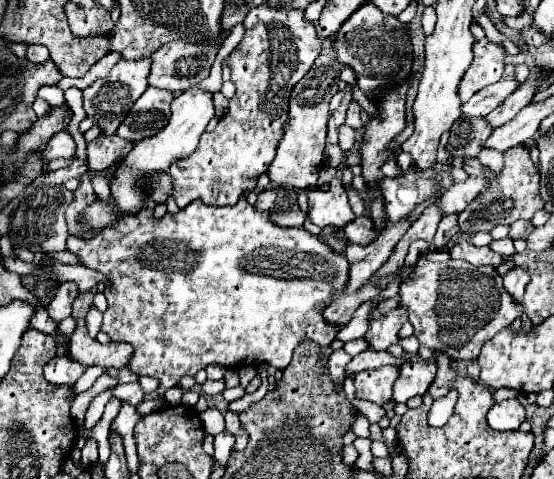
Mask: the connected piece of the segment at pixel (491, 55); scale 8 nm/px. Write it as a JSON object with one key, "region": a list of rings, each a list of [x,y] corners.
{"region":[[[487,38],[475,40],[473,44],[473,64],[465,72],[461,84],[459,84],[459,96],[463,102],[467,102],[477,90],[495,84],[503,76],[503,58],[505,50],[501,44],[489,42]]]}

